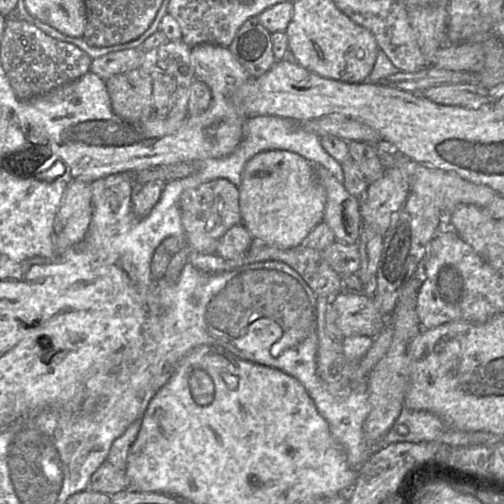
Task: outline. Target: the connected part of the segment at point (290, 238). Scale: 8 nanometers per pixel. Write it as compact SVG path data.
M279 149L257 153L246 162L238 188L241 223L253 240L261 240L279 248L293 248L303 244L310 231L323 220L325 189L318 181L314 164L297 153Z

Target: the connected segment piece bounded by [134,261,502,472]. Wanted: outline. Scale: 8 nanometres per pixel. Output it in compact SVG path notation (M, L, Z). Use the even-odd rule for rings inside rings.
M265 261L265 262L256 262L247 265L243 265L237 267L235 269L211 274L204 272L202 270L197 269L194 267L191 262L187 262L183 267L179 278L175 282L168 282L164 279L159 279L159 287L160 287L160 306L158 311L154 315L153 319L149 322L149 324L145 327L144 330L144 342L139 350L138 356L134 361L136 372L139 372L137 376L134 377L134 380L138 380L141 384L150 384L151 378L159 379L159 383L163 381L170 373L169 365L174 363L174 360L178 358L179 362L193 349L201 345L211 345L211 346L220 346L225 350L229 351L233 355L239 357L240 359L247 360L256 364L272 367L279 369L286 374L294 377L297 379L303 387L306 389L308 394L310 395L311 399L313 400L319 414L327 421L329 430L333 438L344 448L348 463L350 464L351 468L354 469L356 472L359 472L363 464L376 452L386 448L390 444L398 443L398 442L413 442L419 443L423 441L437 441L448 444L450 446L473 446L473 445L490 445L493 446L499 441L502 440L496 434L486 431L461 431L456 430L453 428L448 427L437 415L430 413L428 411L416 411L410 410L408 408L403 408L402 412L400 413L399 417L396 419L390 430L382 436L378 441L374 444L369 444L365 440L364 432L363 432L363 424L370 412L370 402L368 398L368 378L363 382L350 382L348 385L345 385L339 392L331 392L328 386L319 378L316 370L316 354L318 349L318 335L317 335L317 300L316 295L311 290L309 285L305 282L305 280L289 265L284 262L280 261Z

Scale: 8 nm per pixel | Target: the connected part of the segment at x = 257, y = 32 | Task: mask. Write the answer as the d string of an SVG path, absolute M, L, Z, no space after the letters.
M253 16L243 23L228 46L251 77L265 74L277 61L273 53L271 34L260 23L258 16Z

